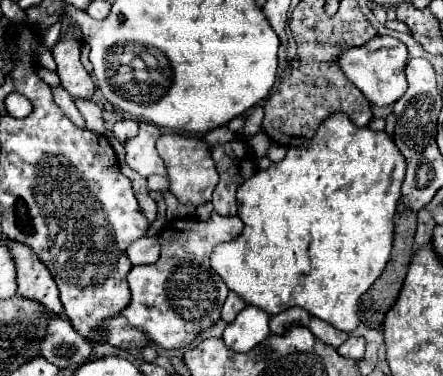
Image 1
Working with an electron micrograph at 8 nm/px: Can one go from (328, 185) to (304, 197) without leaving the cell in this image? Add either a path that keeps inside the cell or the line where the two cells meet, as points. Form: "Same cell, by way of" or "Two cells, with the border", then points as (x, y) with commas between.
Same cell, by way of (323, 181)

